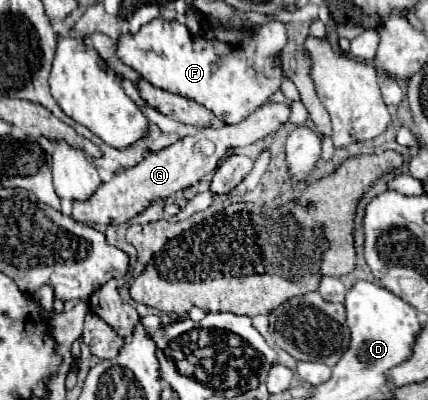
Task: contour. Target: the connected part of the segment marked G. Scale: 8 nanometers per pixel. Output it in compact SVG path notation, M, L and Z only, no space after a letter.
M268 102L260 106L254 114L250 114L246 120L230 126L224 124L220 128L200 128L194 134L178 140L176 144L148 154L138 166L126 168L112 176L110 182L102 184L94 198L90 202L74 202L72 218L78 222L90 222L90 224L124 224L132 220L134 216L142 214L152 202L164 200L176 192L186 190L188 186L196 184L202 176L216 170L218 160L226 156L228 148L236 146L248 146L258 140L262 140L268 134L274 134L282 124L286 124L290 118L290 104L286 102Z

